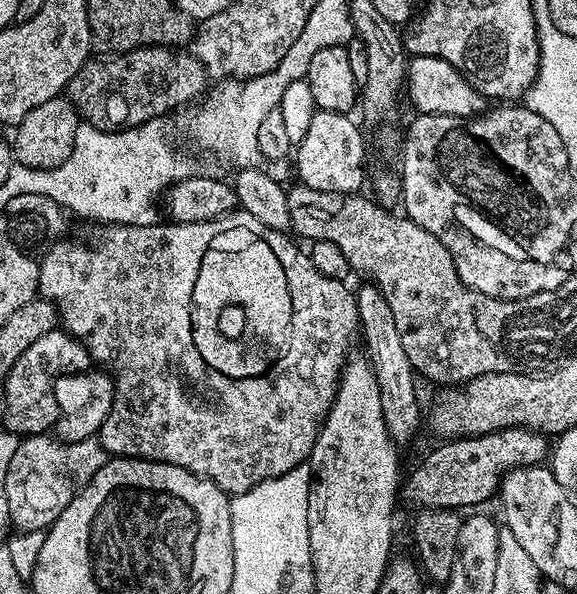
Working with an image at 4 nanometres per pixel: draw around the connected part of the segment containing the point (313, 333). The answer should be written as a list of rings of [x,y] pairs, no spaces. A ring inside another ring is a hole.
[[[240,209],[234,210],[232,213],[227,215],[221,215],[217,219],[212,219],[211,221],[203,221],[202,223],[174,223],[172,221],[161,221],[152,227],[128,227],[126,223],[115,223],[112,225],[102,226],[100,230],[101,232],[98,233],[97,240],[94,241],[93,247],[84,247],[81,243],[65,243],[66,241],[57,241],[53,243],[55,244],[54,247],[51,248],[45,256],[40,256],[39,266],[41,268],[41,272],[39,273],[39,295],[40,298],[49,299],[56,305],[57,314],[60,322],[63,324],[64,330],[68,331],[70,335],[73,335],[82,343],[83,346],[85,346],[90,360],[92,360],[98,368],[104,369],[108,372],[108,374],[113,376],[114,388],[111,413],[107,413],[107,421],[103,421],[103,425],[101,426],[101,430],[99,432],[99,442],[101,448],[113,457],[152,459],[154,463],[170,463],[176,467],[182,467],[191,473],[195,473],[199,477],[209,479],[216,485],[216,487],[223,489],[226,495],[230,497],[234,495],[241,495],[247,489],[251,489],[255,485],[259,485],[268,479],[279,477],[283,473],[287,473],[291,469],[295,469],[299,466],[299,464],[306,462],[309,456],[313,454],[313,446],[317,440],[317,434],[320,433],[321,425],[329,415],[329,410],[333,404],[333,398],[337,395],[337,384],[341,381],[341,373],[344,371],[345,364],[351,355],[351,352],[349,352],[349,346],[352,345],[353,338],[358,338],[359,335],[361,322],[359,321],[359,313],[357,312],[356,294],[354,294],[352,290],[348,291],[348,289],[345,288],[346,284],[342,282],[342,280],[332,279],[331,277],[323,277],[323,273],[319,273],[319,269],[315,269],[315,265],[310,261],[308,254],[306,254],[304,250],[300,251],[300,249],[288,239],[290,236],[286,234],[286,232],[271,229],[267,225],[263,225],[263,221],[255,221],[255,217],[251,217],[251,213],[247,213],[246,211]],[[259,243],[261,243],[261,245],[265,245],[265,247],[273,253],[273,257],[277,259],[277,263],[279,263],[279,267],[281,267],[281,271],[283,271],[283,279],[285,279],[285,277],[289,277],[289,283],[291,283],[291,287],[289,287],[289,317],[287,317],[287,325],[285,325],[285,329],[283,329],[281,343],[275,343],[275,345],[277,345],[277,349],[275,349],[277,353],[275,353],[275,355],[267,361],[267,365],[265,365],[261,371],[251,373],[251,375],[231,375],[231,373],[221,371],[221,369],[219,369],[219,367],[215,367],[213,363],[209,363],[209,361],[207,361],[207,357],[201,353],[201,349],[199,349],[199,345],[197,345],[197,335],[195,335],[195,333],[199,331],[199,315],[197,315],[195,291],[197,291],[197,283],[199,283],[199,277],[201,277],[201,271],[203,271],[203,263],[205,263],[205,259],[207,259],[207,255],[209,255],[209,253],[221,253],[221,257],[223,257],[223,255],[235,255],[235,253],[241,253],[241,251],[245,251],[245,249],[249,249],[249,247],[253,247],[253,245],[259,245]]]

